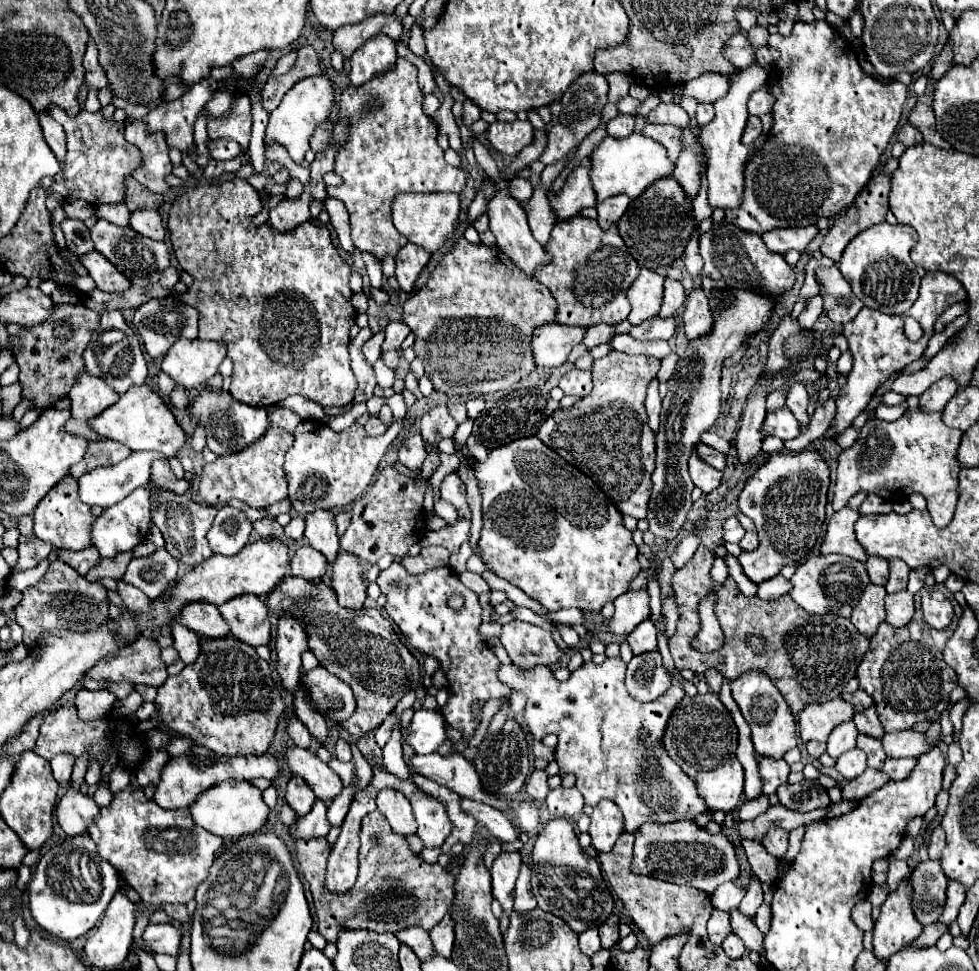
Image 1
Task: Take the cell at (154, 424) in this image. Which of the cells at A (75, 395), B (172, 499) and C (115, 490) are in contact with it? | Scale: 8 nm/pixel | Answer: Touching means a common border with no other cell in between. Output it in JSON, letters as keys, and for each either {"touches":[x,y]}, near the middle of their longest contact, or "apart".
{"A":{"touches":[98,414]},"B":"apart","C":{"touches":[152,450]}}

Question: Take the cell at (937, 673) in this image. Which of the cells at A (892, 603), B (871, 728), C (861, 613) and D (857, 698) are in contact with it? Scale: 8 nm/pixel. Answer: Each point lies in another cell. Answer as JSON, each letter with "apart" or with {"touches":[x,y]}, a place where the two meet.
{"A":{"touches":[899,626]},"B":{"touches":[879,719]},"C":{"touches":[877,628]},"D":{"touches":[867,694]}}

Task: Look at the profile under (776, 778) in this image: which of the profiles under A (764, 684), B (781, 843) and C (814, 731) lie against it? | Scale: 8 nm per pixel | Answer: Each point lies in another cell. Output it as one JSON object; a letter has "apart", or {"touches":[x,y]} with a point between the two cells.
{"A":{"touches":[770,758]},"B":"apart","C":"apart"}

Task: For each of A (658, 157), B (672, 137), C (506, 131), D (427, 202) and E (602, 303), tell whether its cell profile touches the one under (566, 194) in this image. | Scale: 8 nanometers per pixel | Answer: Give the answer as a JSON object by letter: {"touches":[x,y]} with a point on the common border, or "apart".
{"A":{"touches":[590,180]},"B":"apart","C":"apart","D":"apart","E":{"touches":[568,218]}}

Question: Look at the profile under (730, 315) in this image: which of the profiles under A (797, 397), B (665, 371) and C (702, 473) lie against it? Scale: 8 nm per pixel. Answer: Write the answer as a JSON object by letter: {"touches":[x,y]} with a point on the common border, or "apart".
{"A":"apart","B":{"touches":[674,370]},"C":{"touches":[689,471]}}

